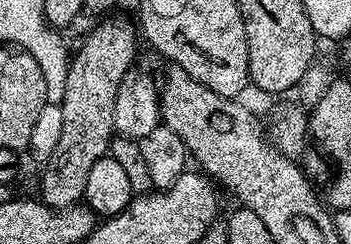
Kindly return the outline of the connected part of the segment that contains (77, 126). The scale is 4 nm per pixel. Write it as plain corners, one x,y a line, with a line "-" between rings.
114,17
111,21
102,21
82,41
82,46
70,58
68,79
64,83
64,99
61,103
63,111
63,127
61,128
60,141
51,157
44,162
46,169
42,173
42,193
40,200
52,209
68,209
77,205
85,195
88,183
88,171
95,166
96,161
107,156
110,151
110,141
116,136
112,111
116,111
116,95
120,91
120,83
124,75
131,72
134,56
138,53
140,33
133,20
125,21
124,18

